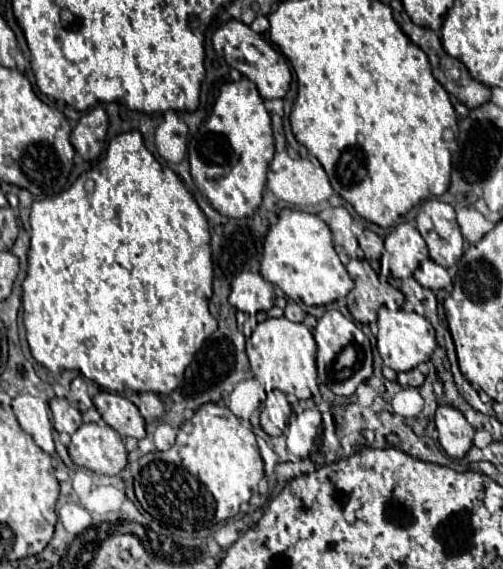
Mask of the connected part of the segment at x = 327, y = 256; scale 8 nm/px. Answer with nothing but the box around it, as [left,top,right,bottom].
[261,209,355,305]

